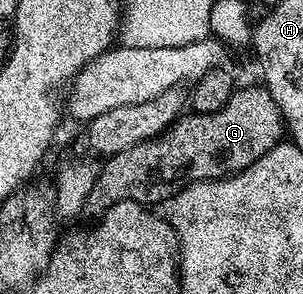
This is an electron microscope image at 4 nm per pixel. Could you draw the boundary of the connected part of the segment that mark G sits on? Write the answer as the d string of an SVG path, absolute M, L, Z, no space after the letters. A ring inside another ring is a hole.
M262 84L247 85L236 88L235 93L229 99L221 111L212 113L188 112L180 116L178 120L168 126L167 130L157 137L150 137L147 141L137 143L125 151L117 151L106 158L107 161L98 170L95 176L93 191L89 193L89 199L83 202L83 213L91 216L91 219L102 217L109 207L113 207L119 201L132 201L138 205L148 207L162 206L171 200L174 193L182 191L186 185L194 181L215 181L219 177L226 177L233 173L240 173L245 167L257 163L265 151L273 151L285 137L285 122L283 115L273 95Z

